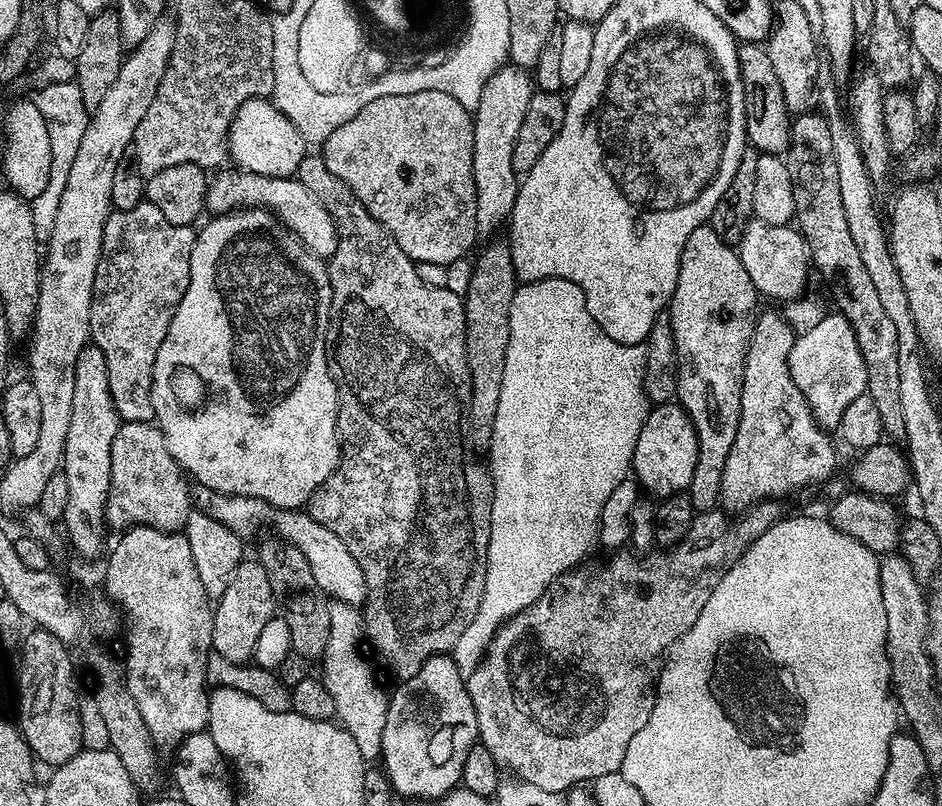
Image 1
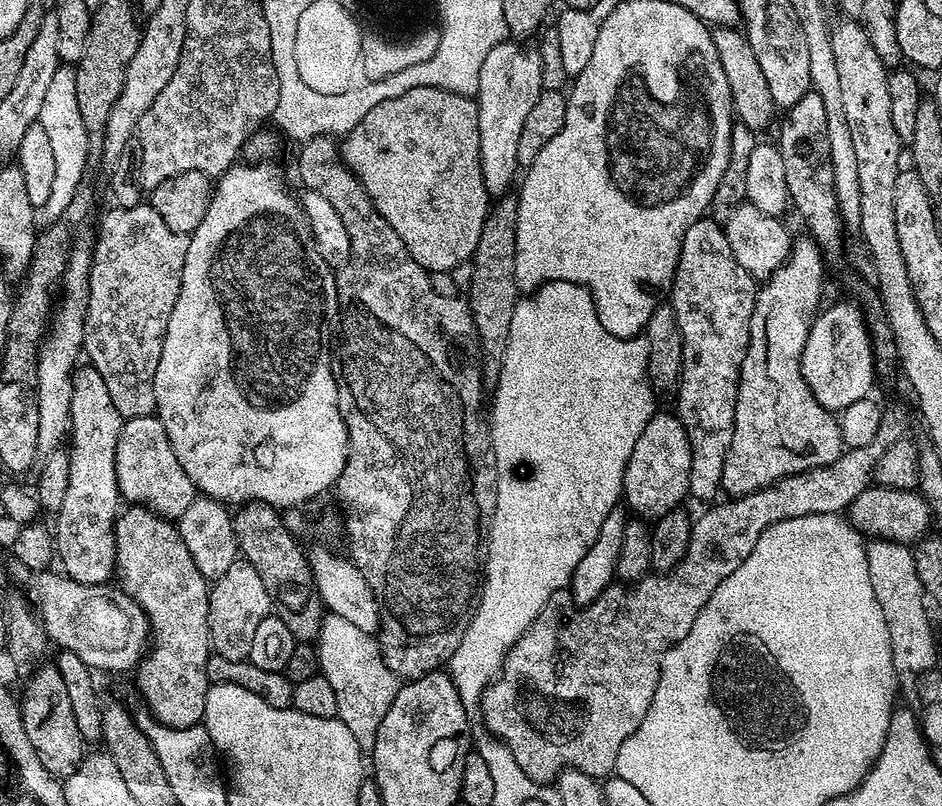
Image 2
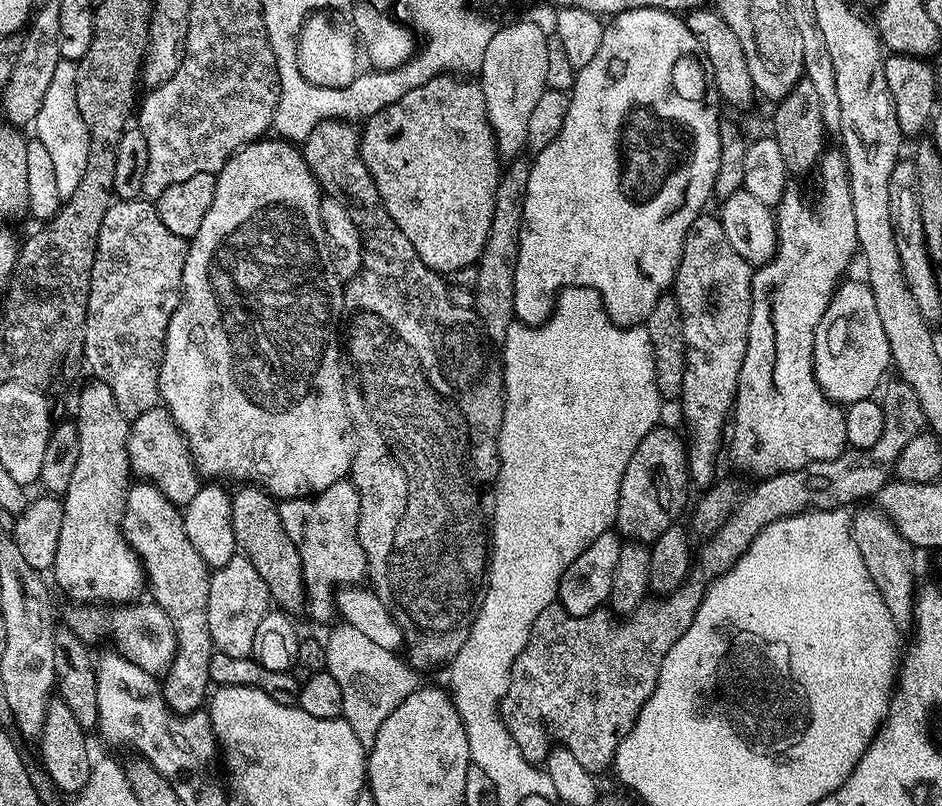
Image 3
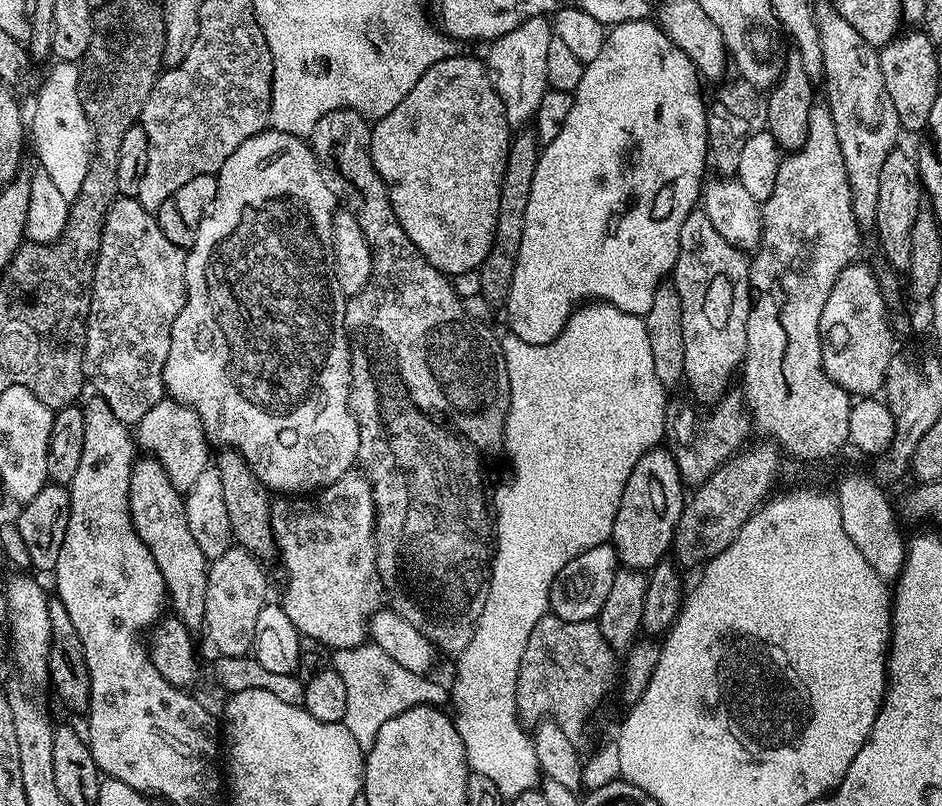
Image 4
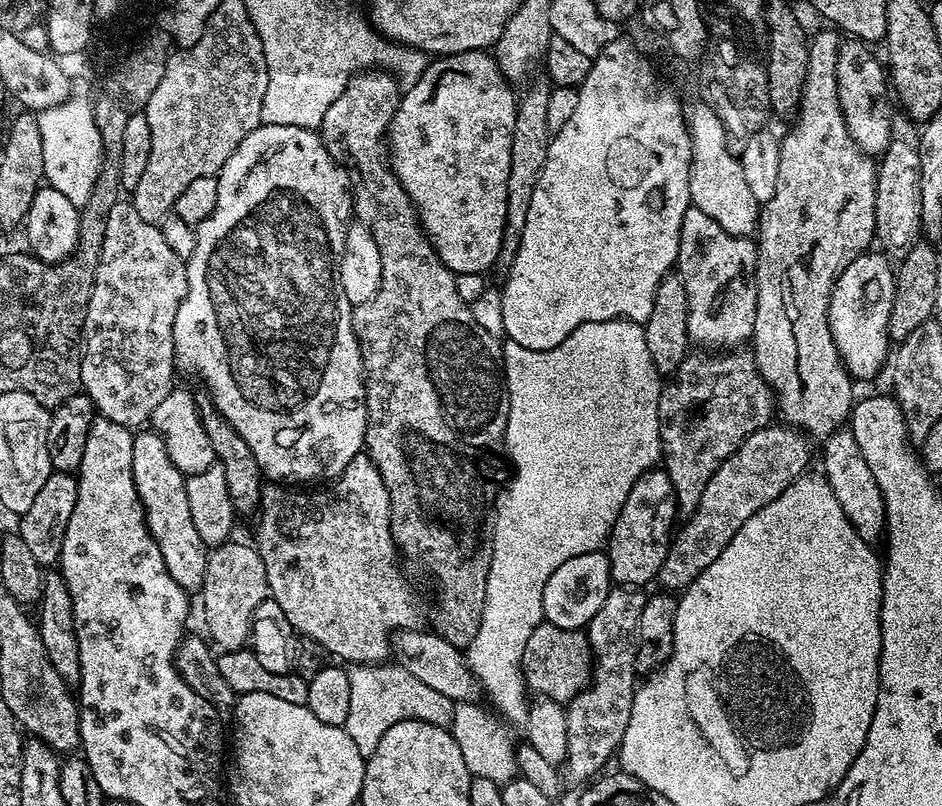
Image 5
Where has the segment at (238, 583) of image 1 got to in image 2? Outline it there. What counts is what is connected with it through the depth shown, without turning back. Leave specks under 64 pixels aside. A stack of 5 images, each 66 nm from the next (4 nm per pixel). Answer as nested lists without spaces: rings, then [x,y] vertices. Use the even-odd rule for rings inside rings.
[[[237,559],[234,566],[230,566],[230,570],[226,570],[226,574],[222,574],[222,578],[211,581],[210,591],[208,593],[208,625],[210,626],[210,638],[212,639],[212,652],[222,658],[230,658],[230,662],[238,662],[239,660],[248,659],[250,654],[250,645],[254,643],[254,634],[258,630],[258,625],[262,623],[262,618],[266,618],[273,611],[272,599],[270,594],[266,594],[266,586],[262,583],[262,577],[258,574],[258,570],[254,570],[254,566],[247,560]]]

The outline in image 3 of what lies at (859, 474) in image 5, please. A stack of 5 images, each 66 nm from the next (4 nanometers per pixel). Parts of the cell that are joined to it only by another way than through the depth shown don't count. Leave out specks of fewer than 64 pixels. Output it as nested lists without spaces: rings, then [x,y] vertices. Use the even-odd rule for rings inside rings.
[[[875,506],[860,508],[851,513],[852,537],[858,546],[858,554],[862,554],[862,562],[866,562],[866,570],[870,570],[870,578],[874,586],[878,586],[878,594],[882,594],[882,602],[886,602],[886,610],[890,610],[890,618],[894,618],[896,627],[904,630],[912,624],[912,609],[918,587],[916,580],[917,549],[912,547],[896,527],[890,522],[886,513]]]

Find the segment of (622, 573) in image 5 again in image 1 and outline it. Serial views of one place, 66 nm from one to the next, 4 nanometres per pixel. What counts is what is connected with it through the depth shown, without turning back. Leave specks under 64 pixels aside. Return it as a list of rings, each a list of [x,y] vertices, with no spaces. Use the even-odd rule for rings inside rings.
[[[676,402],[655,405],[649,411],[646,422],[642,426],[642,434],[638,434],[638,446],[634,446],[631,471],[634,473],[639,487],[652,498],[679,496],[690,486],[690,478],[694,478],[694,465],[697,462],[698,438],[687,410],[681,408]]]

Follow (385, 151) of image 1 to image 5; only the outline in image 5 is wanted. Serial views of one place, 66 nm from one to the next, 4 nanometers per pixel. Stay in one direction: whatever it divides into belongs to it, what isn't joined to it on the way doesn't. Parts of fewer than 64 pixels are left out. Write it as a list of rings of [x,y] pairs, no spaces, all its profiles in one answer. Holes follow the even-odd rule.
[[[487,51],[455,53],[453,56],[441,56],[433,59],[413,84],[407,85],[406,91],[401,95],[400,105],[396,108],[394,118],[388,124],[386,133],[386,152],[390,157],[392,173],[398,178],[402,190],[410,198],[420,218],[420,226],[428,235],[432,247],[440,255],[440,260],[456,275],[487,273],[487,268],[500,259],[502,238],[506,226],[506,180],[510,178],[510,144],[514,142],[514,118],[516,117],[517,93],[512,93],[513,85],[502,74],[496,65],[495,55]]]

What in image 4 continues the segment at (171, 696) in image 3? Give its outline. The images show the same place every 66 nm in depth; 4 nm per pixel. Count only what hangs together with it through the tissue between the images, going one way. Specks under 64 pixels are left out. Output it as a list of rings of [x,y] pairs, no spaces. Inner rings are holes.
[[[147,454],[141,455],[133,463],[130,474],[130,514],[132,529],[146,542],[150,554],[154,554],[154,562],[158,562],[158,570],[162,570],[167,599],[171,611],[180,618],[189,630],[196,630],[204,623],[206,610],[206,582],[208,581],[208,565],[210,561],[198,550],[198,542],[194,542],[194,534],[190,534],[190,522],[186,522],[184,496],[170,482],[166,470],[160,463]]]

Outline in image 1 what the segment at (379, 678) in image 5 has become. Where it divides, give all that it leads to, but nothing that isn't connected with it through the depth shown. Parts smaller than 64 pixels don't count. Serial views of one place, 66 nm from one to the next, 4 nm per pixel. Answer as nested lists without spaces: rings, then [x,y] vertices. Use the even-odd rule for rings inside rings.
[[[329,603],[330,632],[328,645],[322,657],[324,673],[322,679],[326,690],[334,697],[335,719],[354,738],[365,762],[380,760],[382,730],[386,730],[386,710],[389,693],[376,681],[366,657],[360,653],[362,648],[362,616],[355,607],[348,604]]]

